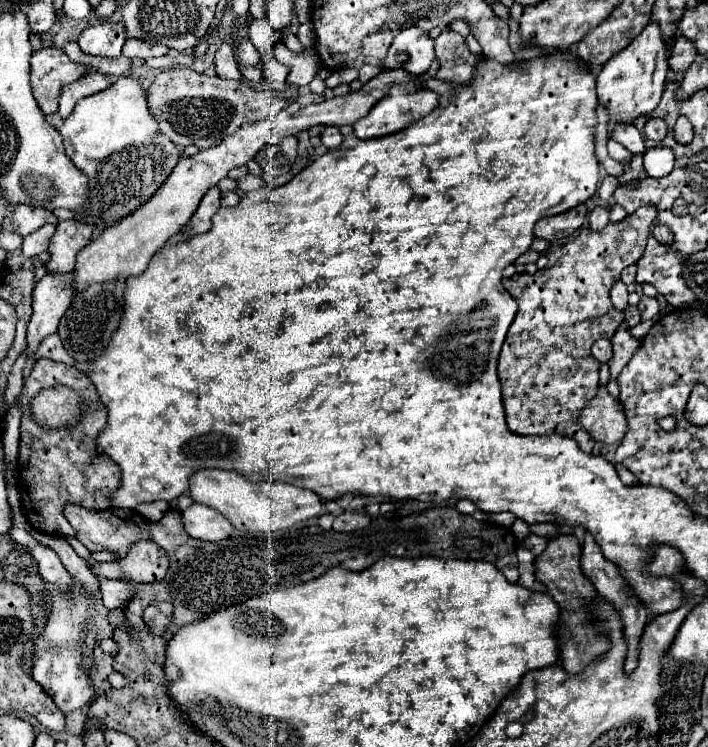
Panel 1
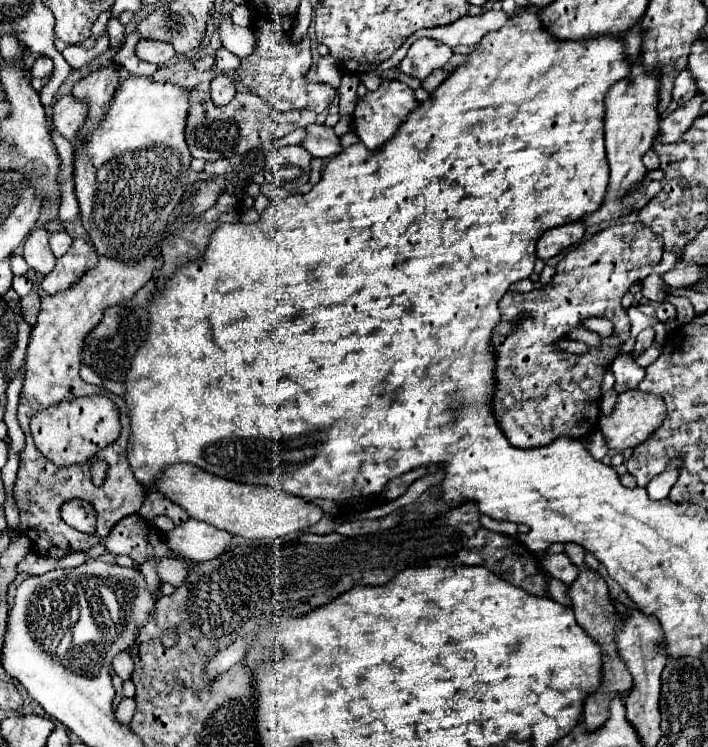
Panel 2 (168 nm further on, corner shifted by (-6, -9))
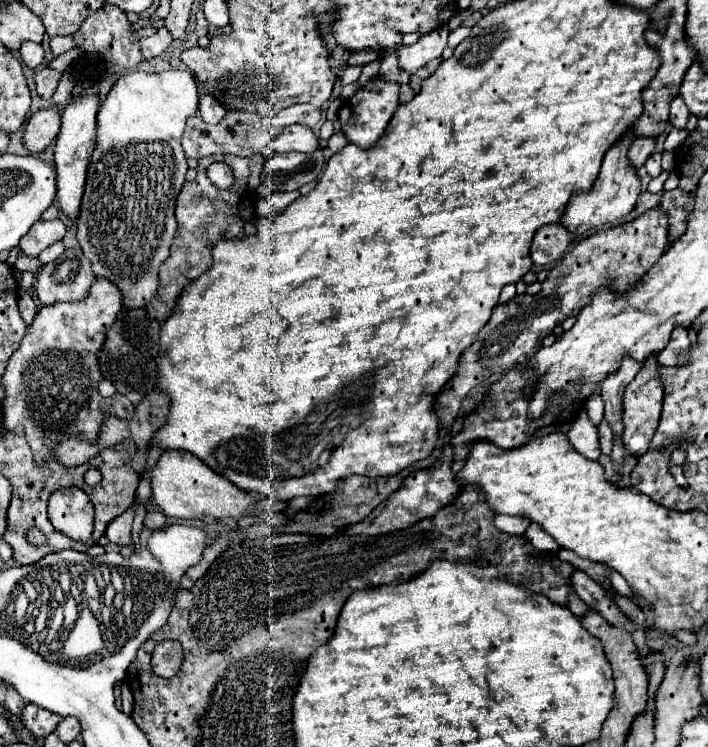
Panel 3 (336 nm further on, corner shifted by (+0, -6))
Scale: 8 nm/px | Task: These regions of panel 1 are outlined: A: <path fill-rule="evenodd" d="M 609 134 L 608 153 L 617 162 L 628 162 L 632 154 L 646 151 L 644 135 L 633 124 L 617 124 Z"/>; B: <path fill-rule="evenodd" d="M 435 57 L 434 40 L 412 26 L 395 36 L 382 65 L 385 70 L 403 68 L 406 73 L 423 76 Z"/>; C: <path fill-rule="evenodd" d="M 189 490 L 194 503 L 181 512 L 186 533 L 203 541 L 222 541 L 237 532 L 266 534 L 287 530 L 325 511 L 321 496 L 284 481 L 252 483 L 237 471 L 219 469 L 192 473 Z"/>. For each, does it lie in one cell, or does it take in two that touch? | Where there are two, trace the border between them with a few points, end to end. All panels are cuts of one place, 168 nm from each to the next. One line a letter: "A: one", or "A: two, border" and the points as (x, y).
A: two, border (610, 139), (614, 138), (632, 153)
B: one
C: two, border (194, 502), (200, 502), (215, 508), (236, 530)

